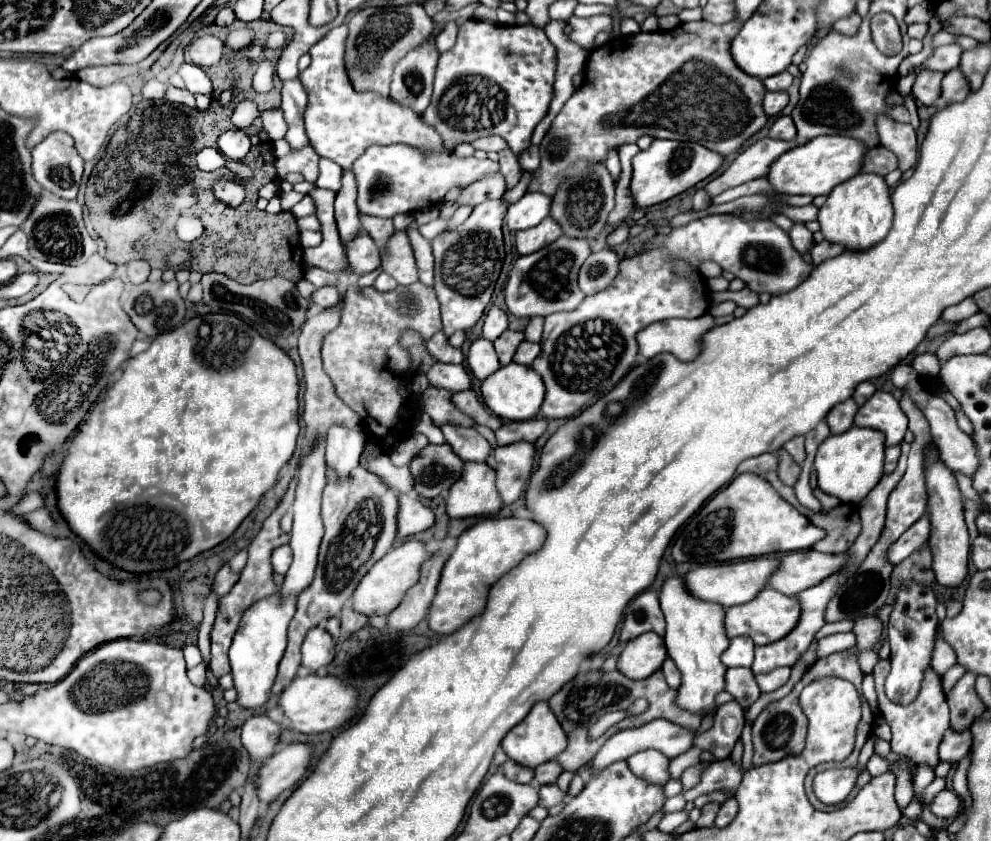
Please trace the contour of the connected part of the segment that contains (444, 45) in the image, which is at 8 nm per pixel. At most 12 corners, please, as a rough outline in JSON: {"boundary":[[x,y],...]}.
{"boundary":[[448,22],[436,38],[440,52],[450,50],[456,42],[456,22]]}

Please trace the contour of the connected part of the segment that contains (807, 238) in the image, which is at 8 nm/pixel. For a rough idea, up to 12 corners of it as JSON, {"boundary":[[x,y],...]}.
{"boundary":[[794,224],[790,238],[808,264],[814,246],[812,232],[804,224]]}

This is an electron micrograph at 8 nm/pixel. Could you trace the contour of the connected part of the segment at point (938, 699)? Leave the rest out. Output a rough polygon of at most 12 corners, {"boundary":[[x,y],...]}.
{"boundary":[[890,658],[874,666],[892,750],[936,768],[950,726],[942,678],[928,668],[918,698],[884,694]]}

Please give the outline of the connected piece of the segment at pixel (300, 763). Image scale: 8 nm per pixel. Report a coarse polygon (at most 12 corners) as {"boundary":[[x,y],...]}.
{"boundary":[[288,744],[256,774],[262,804],[292,788],[312,748]]}

